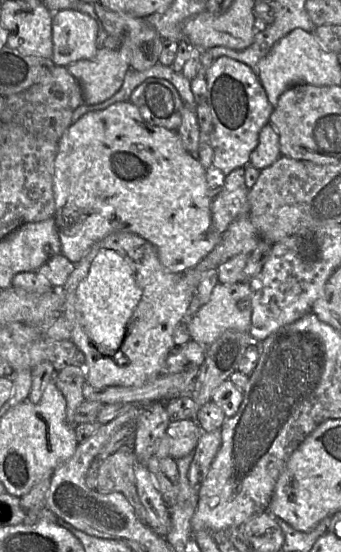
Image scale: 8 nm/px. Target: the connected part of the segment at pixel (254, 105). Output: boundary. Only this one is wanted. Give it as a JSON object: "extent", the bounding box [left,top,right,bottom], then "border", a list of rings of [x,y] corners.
{"extent":[206,56,274,176],"border":[[[227,56],[217,58],[208,70],[206,80],[207,103],[213,122],[213,130],[209,135],[209,143],[213,148],[212,166],[227,176],[236,168],[249,164],[259,142],[259,133],[270,123],[274,107],[257,74],[238,60]]]}

